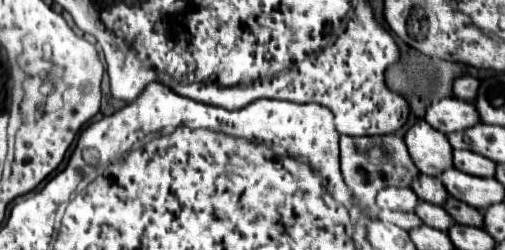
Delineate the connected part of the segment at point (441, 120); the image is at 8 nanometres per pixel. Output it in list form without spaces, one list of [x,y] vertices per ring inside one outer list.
[[[450,96],[442,98],[440,102],[432,102],[432,106],[426,112],[426,122],[432,128],[442,130],[442,134],[450,134],[454,130],[466,130],[478,124],[480,118],[472,102],[462,102]]]

